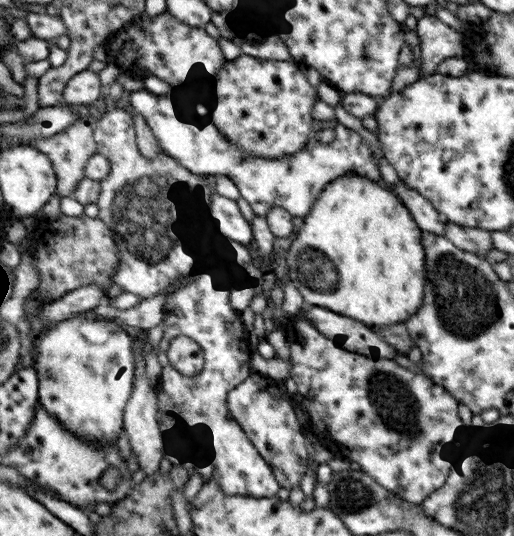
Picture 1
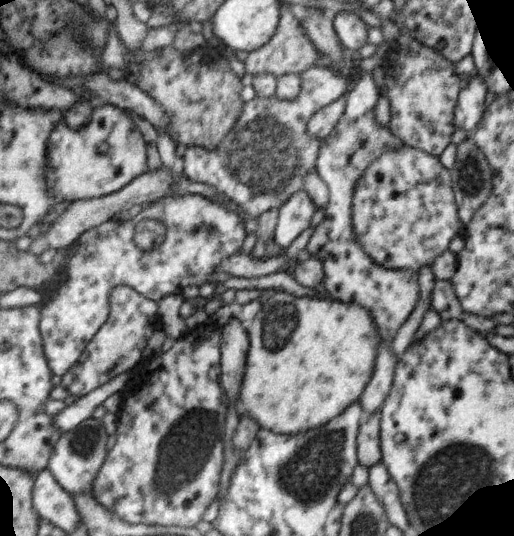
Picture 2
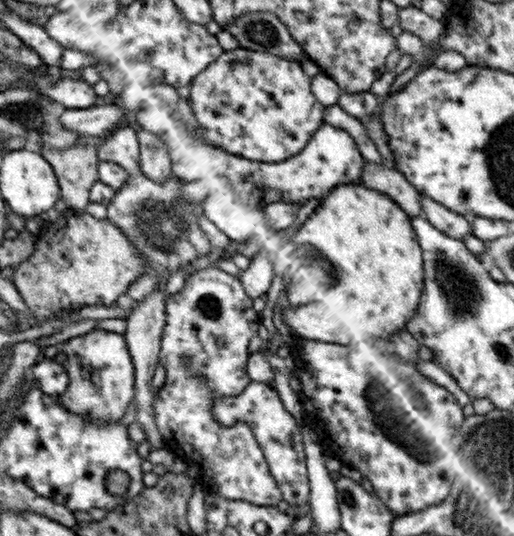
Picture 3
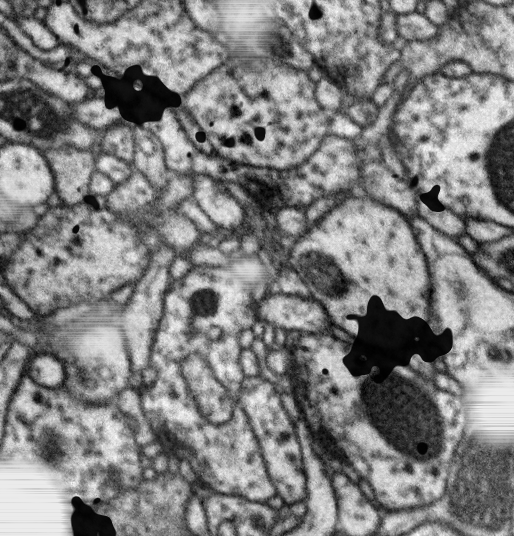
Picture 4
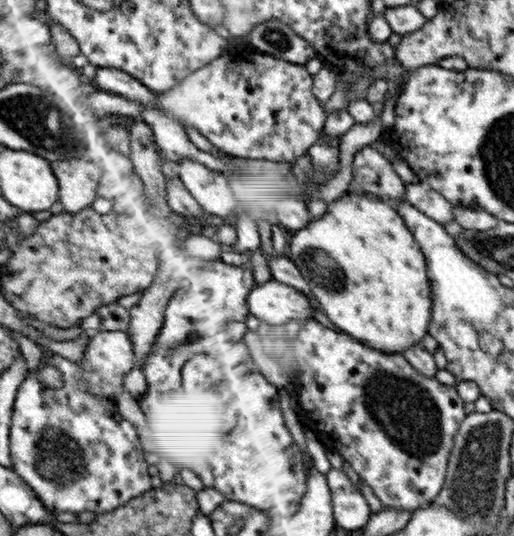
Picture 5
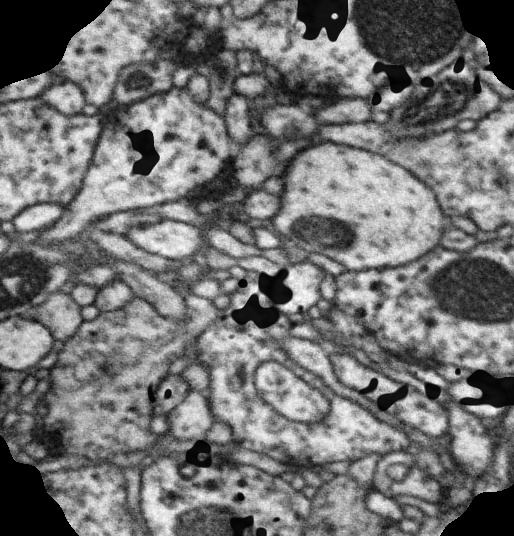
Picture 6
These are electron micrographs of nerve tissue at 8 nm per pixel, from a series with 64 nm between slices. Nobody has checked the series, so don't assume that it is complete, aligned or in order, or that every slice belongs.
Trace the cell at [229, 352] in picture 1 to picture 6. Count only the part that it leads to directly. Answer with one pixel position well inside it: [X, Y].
[233, 347]

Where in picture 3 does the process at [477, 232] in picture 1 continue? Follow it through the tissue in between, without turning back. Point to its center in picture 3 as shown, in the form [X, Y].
[444, 221]

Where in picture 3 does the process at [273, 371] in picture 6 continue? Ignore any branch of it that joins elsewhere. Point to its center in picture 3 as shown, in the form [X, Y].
[281, 437]

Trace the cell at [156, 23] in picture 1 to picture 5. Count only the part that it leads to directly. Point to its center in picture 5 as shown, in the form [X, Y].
[153, 36]

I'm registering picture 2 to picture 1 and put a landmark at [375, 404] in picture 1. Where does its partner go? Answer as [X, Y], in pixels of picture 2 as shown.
[178, 430]

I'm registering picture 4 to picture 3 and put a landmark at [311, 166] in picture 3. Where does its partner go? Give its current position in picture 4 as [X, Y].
[316, 172]

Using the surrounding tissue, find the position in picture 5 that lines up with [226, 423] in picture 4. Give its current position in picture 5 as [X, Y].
[231, 430]

